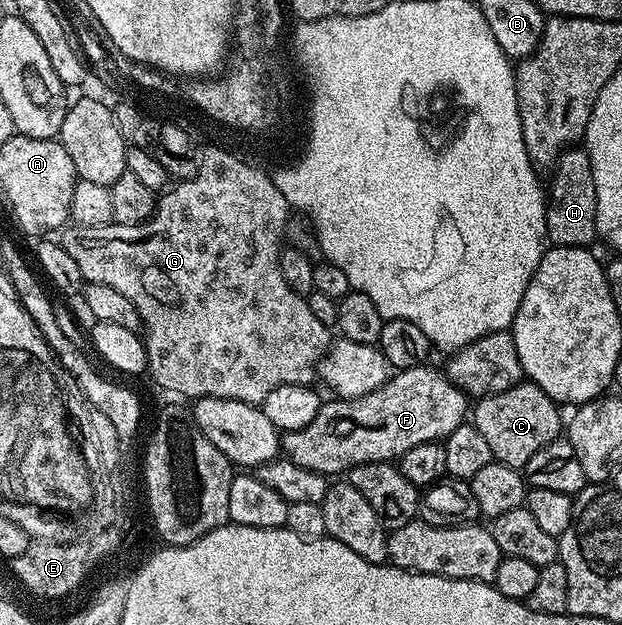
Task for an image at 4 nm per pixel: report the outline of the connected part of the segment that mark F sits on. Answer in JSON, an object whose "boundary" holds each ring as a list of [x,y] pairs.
{"boundary":[[[418,364],[415,368],[396,371],[386,384],[373,393],[352,400],[331,398],[331,401],[320,403],[317,418],[301,430],[284,432],[281,436],[281,452],[286,459],[305,466],[305,470],[317,470],[328,478],[335,478],[338,472],[350,473],[358,464],[369,462],[398,461],[413,446],[434,444],[446,440],[457,426],[461,426],[469,416],[469,397],[446,374],[446,371],[431,368],[427,364]]]}

